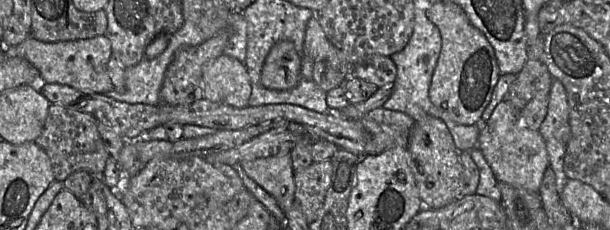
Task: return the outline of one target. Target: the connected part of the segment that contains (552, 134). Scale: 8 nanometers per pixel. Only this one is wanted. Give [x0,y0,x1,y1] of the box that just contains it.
[539,79,570,197]

